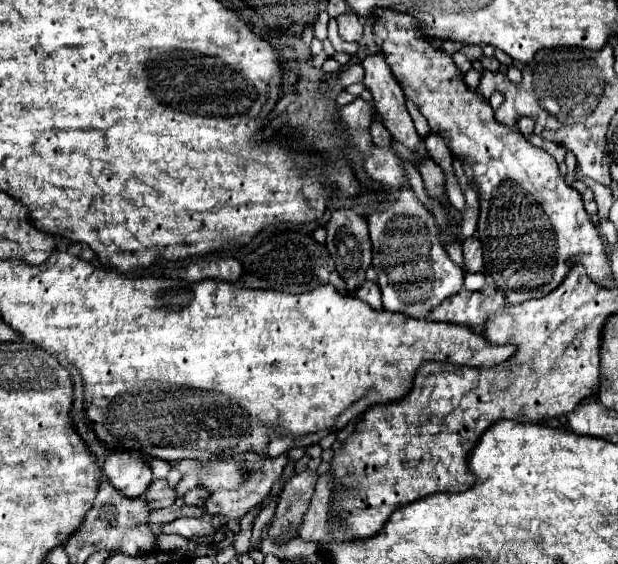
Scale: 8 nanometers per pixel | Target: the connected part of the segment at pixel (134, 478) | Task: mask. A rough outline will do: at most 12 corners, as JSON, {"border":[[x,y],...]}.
{"border":[[115,452],[105,478],[121,494],[143,496],[153,482],[151,458]]}

